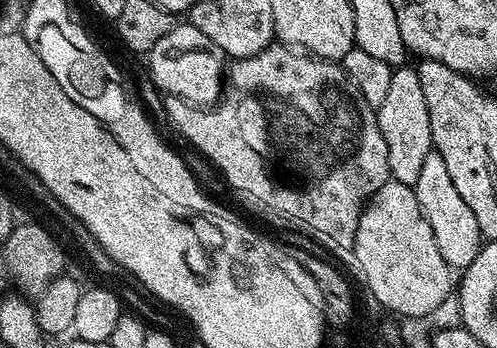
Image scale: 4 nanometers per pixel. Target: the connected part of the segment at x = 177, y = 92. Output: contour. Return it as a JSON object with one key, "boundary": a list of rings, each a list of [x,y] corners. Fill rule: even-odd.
{"boundary":[[[188,21],[178,22],[147,52],[149,68],[147,74],[153,79],[157,90],[165,95],[174,95],[185,99],[198,107],[208,107],[220,100],[223,94],[221,78],[225,75],[227,56],[199,29],[195,29]]]}

